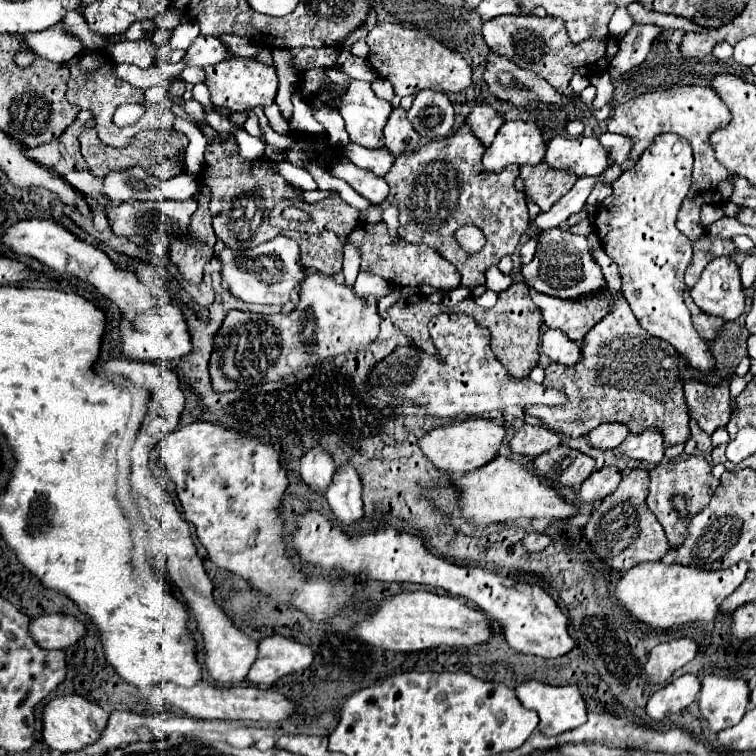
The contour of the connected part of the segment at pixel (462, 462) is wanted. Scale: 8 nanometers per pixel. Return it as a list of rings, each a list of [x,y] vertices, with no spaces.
[[[468,418],[468,420],[444,424],[444,426],[438,426],[430,432],[426,432],[418,440],[418,446],[420,446],[422,454],[438,470],[460,476],[460,474],[472,472],[472,470],[484,466],[486,462],[490,462],[496,456],[496,450],[502,444],[502,440],[504,440],[504,428],[502,426],[492,424],[490,420],[484,420],[484,418]]]

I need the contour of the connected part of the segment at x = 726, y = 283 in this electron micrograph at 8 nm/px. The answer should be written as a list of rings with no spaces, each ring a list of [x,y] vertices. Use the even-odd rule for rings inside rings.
[[[714,258],[690,290],[696,306],[712,316],[736,320],[744,312],[744,288],[738,266],[732,258]]]

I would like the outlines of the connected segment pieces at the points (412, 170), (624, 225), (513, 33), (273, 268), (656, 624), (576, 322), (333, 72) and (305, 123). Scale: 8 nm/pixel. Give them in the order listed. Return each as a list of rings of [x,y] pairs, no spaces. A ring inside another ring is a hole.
[[[464,124],[452,136],[436,138],[408,156],[398,156],[384,176],[390,186],[386,204],[400,210],[400,238],[410,244],[426,244],[442,254],[442,258],[458,268],[462,276],[460,284],[466,288],[482,286],[486,270],[498,264],[502,256],[514,252],[530,224],[526,196],[514,186],[518,166],[506,166],[500,174],[488,174],[480,162],[484,150]],[[466,222],[474,222],[484,230],[488,240],[484,252],[470,256],[456,246],[454,232]]]
[[[666,132],[652,140],[652,144],[644,150],[644,154],[638,158],[638,162],[622,174],[618,182],[612,184],[614,194],[610,196],[610,202],[602,202],[596,210],[594,228],[602,240],[602,248],[606,254],[618,264],[620,278],[622,278],[622,292],[626,302],[630,304],[634,316],[638,318],[640,326],[658,338],[664,338],[670,342],[680,354],[684,354],[690,364],[702,372],[708,372],[712,368],[712,356],[708,352],[708,346],[704,340],[698,338],[696,328],[690,320],[690,310],[684,304],[684,270],[692,260],[692,242],[676,228],[676,214],[690,190],[690,176],[692,176],[692,146],[686,138]]]
[[[496,16],[482,26],[482,36],[492,52],[506,56],[516,66],[524,66],[544,78],[550,86],[554,86],[560,94],[568,90],[568,82],[574,72],[584,72],[592,66],[592,74],[600,74],[610,66],[610,60],[616,56],[616,38],[608,36],[608,40],[588,38],[580,44],[574,44],[564,28],[564,22],[554,16],[538,18],[538,16]]]
[[[278,236],[272,242],[260,244],[250,250],[232,250],[224,246],[224,250],[216,256],[222,266],[222,282],[228,286],[230,294],[244,302],[252,304],[286,304],[290,300],[292,290],[300,286],[304,280],[302,264],[298,262],[298,244],[286,236]]]
[[[640,562],[624,572],[614,588],[614,596],[636,620],[658,630],[668,630],[688,622],[712,620],[718,614],[722,600],[742,584],[746,572],[746,562],[738,562],[728,570],[696,570],[680,564]]]
[[[608,286],[578,300],[562,300],[530,288],[530,298],[540,308],[544,324],[548,328],[562,330],[574,342],[582,342],[588,330],[592,330],[592,326],[596,326],[614,308],[614,296]]]
[[[338,67],[325,68],[325,74],[331,81],[348,86],[346,94],[342,98],[340,114],[342,114],[342,118],[346,122],[346,132],[350,134],[350,142],[360,144],[364,148],[382,148],[384,146],[384,138],[382,138],[384,122],[388,122],[394,106],[388,100],[382,100],[382,98],[374,96],[374,92],[372,92],[368,82],[354,80],[354,78],[350,78]]]
[[[298,82],[292,84],[292,106],[294,106],[294,114],[292,114],[292,120],[290,120],[290,128],[292,130],[300,130],[300,132],[308,132],[308,134],[322,134],[324,128],[322,124],[318,124],[314,120],[314,116],[310,114],[310,106],[300,100],[300,94],[298,94]]]

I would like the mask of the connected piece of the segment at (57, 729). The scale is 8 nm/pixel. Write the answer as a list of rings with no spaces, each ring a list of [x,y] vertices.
[[[64,694],[52,698],[42,708],[42,738],[50,748],[58,752],[72,752],[96,742],[106,722],[108,722],[108,714],[96,702],[90,702],[80,694]]]

